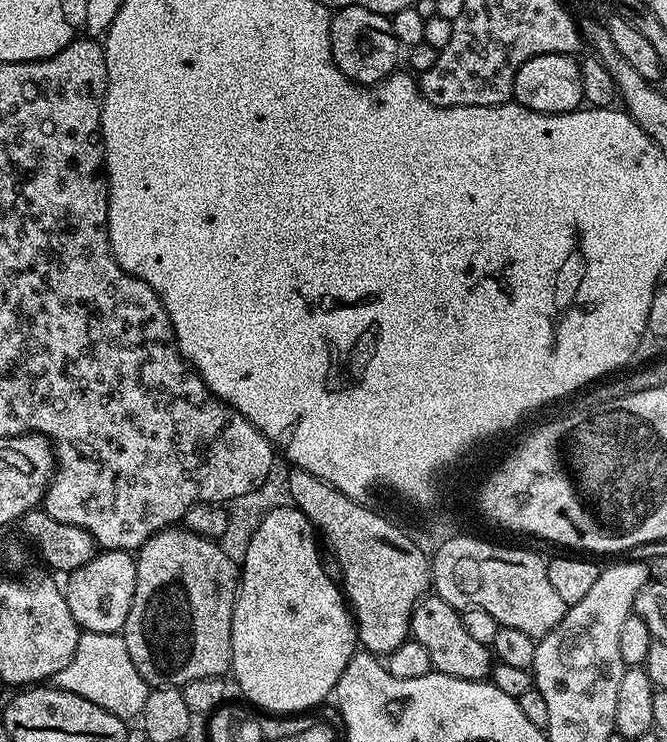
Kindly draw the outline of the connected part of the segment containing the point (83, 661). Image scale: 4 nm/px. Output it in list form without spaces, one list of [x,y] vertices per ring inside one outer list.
[[[81,631],[74,658],[70,658],[70,662],[58,670],[54,684],[70,694],[78,694],[78,698],[86,698],[86,702],[94,702],[94,706],[102,706],[102,710],[125,722],[132,722],[135,716],[137,719],[143,713],[150,691],[150,685],[134,667],[123,635],[114,632],[98,634]]]

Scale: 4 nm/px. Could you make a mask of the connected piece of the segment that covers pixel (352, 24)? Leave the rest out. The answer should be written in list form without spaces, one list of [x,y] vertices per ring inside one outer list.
[[[346,6],[332,12],[330,50],[338,70],[356,84],[378,84],[397,71],[402,60],[402,46],[392,33],[392,21],[383,12],[362,6]]]

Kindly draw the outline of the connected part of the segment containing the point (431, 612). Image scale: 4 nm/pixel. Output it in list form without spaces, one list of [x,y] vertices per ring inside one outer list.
[[[425,595],[412,611],[411,639],[422,642],[423,648],[430,654],[433,669],[447,676],[463,680],[487,681],[492,674],[494,653],[487,644],[477,642],[462,626],[460,612],[450,606],[441,596]]]

